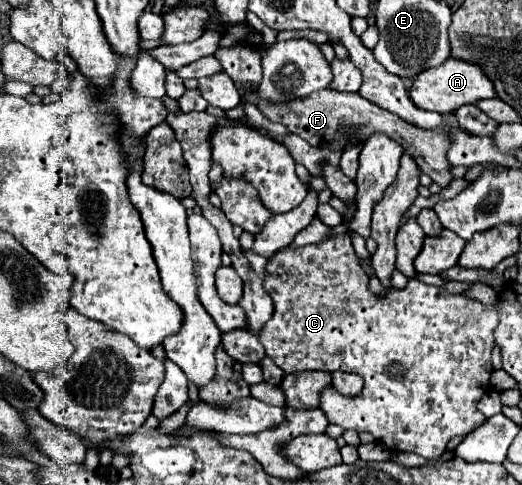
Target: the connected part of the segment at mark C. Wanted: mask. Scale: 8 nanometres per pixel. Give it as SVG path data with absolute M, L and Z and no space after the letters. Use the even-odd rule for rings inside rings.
M340 234L328 242L320 242L320 244L308 244L302 248L282 248L280 252L274 254L274 274L266 272L264 278L264 288L268 290L268 294L274 300L274 316L264 324L264 328L260 330L258 338L266 348L266 356L272 358L276 362L278 368L282 368L286 374L296 374L296 372L304 372L307 370L320 371L344 371L356 372L364 378L364 388L360 394L356 396L342 396L336 392L336 388L326 388L322 390L322 402L318 404L318 408L322 412L326 412L328 422L342 426L344 430L356 430L356 432L370 432L376 440L380 440L382 444L386 444L390 450L402 450L402 452L414 452L426 460L436 460L444 454L446 444L454 438L454 436L466 436L468 432L472 432L476 426L480 426L486 418L484 414L480 414L476 410L476 400L480 396L486 394L486 390L490 388L490 376L492 376L492 362L490 362L490 352L494 348L494 328L498 326L498 310L492 304L482 304L478 300L472 300L464 294L454 296L448 294L444 288L436 288L436 286L428 286L420 280L408 280L404 290L398 292L390 292L388 296L376 296L368 290L368 274L362 270L362 266L358 264L358 256L354 252L352 240L348 234Z

